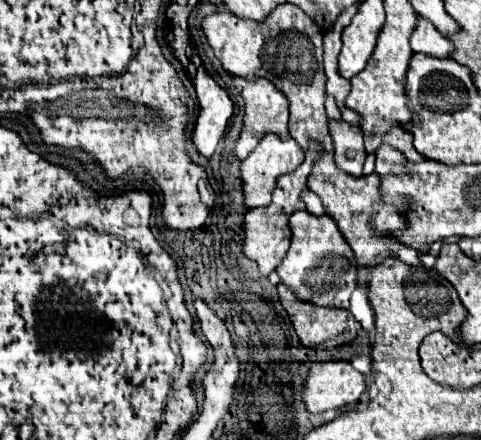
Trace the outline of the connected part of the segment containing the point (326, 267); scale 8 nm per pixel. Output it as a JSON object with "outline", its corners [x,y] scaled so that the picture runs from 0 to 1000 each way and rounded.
{"outline":[[[611,480],[603,489],[607,552],[599,580],[578,602],[582,634],[611,657],[628,684],[653,684],[661,693],[703,693],[723,702],[728,666],[744,652],[744,602],[723,548],[703,520],[699,502],[682,489],[649,489],[640,480]]]}

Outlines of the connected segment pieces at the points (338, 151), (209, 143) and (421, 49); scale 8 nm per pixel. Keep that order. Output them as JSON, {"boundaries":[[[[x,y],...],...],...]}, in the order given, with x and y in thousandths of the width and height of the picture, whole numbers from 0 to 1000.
{"boundaries":[[[[686,275],[686,307],[694,316],[699,380],[732,402],[753,402],[753,380],[761,361],[753,293],[736,293],[736,284],[719,275]]],[[[428,157],[412,161],[403,193],[416,230],[416,261],[403,289],[403,325],[420,352],[437,357],[474,289],[474,275],[486,257],[486,234]]],[[[869,43],[869,57],[852,84],[852,102],[861,120],[877,120],[890,130],[906,130],[906,134],[927,134],[944,120],[944,102],[931,84],[919,84],[902,57],[894,57],[894,48],[886,43]]]]}

